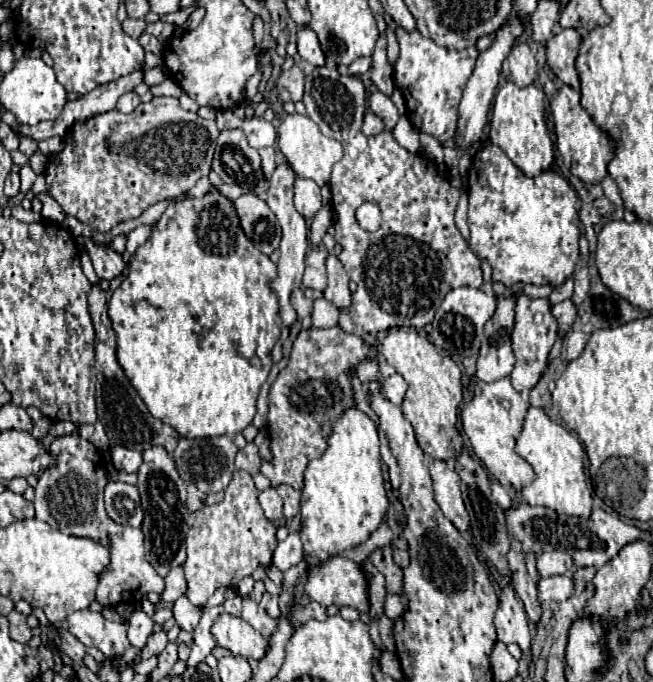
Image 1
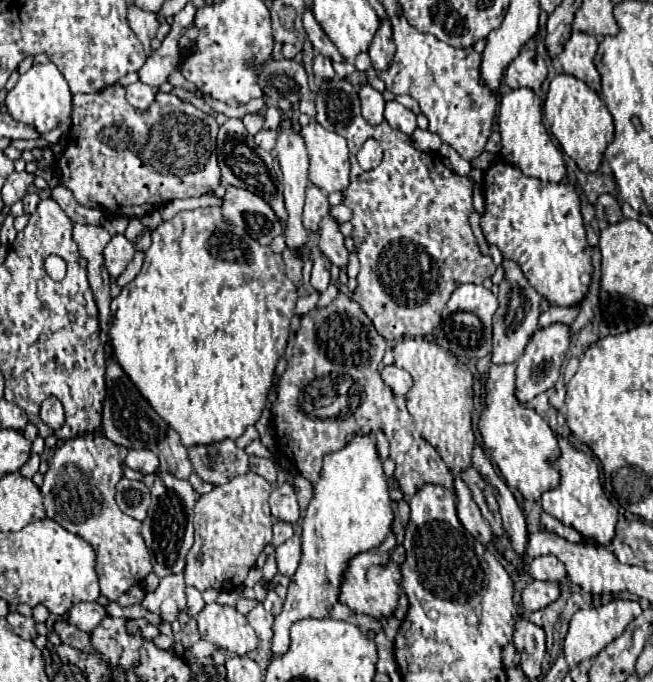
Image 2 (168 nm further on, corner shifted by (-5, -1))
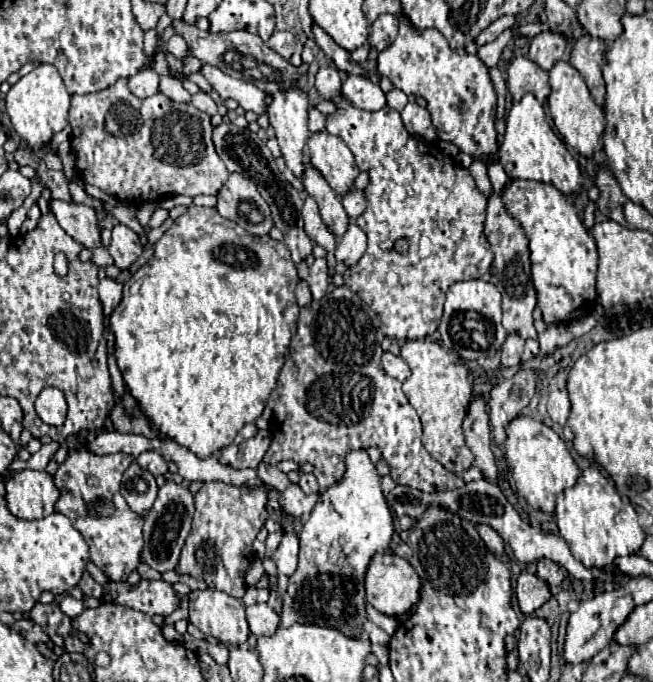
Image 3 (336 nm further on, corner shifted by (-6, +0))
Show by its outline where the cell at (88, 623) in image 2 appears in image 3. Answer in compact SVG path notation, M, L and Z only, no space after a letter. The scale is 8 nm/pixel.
M66 595L66 597L60 601L60 609L62 609L70 619L76 619L78 615L82 615L82 611L86 611L84 603L82 603L82 601L76 601L72 595Z

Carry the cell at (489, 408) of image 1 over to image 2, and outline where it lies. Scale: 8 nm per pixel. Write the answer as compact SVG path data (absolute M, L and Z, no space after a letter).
M491 364L487 378L487 408L479 420L479 432L485 446L491 450L493 462L499 466L507 486L517 488L527 500L541 500L541 494L559 486L559 470L553 462L559 458L557 436L549 424L531 408L519 404L513 396L515 388L515 364Z

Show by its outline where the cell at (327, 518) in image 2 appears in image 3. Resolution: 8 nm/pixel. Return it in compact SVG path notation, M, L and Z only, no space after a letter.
M348 451L348 455L344 457L344 465L346 471L342 479L338 479L332 487L320 493L320 499L310 513L310 519L300 531L300 561L296 573L290 577L288 591L284 593L280 627L290 627L294 623L316 623L340 629L348 637L360 637L364 633L364 573L372 555L382 553L390 545L394 533L394 519L382 493L380 475L376 473L376 467L368 457L368 451Z

